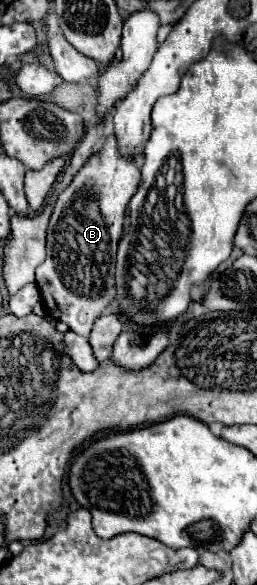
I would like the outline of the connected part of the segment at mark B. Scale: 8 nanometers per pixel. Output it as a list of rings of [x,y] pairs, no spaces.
[[[114,134],[102,138],[98,152],[94,152],[88,162],[80,168],[80,172],[72,178],[72,182],[58,194],[54,202],[54,210],[48,224],[46,238],[46,260],[36,268],[36,284],[42,294],[42,304],[46,312],[68,324],[68,328],[80,336],[88,336],[92,324],[98,316],[102,316],[104,308],[114,300],[114,262],[116,262],[116,246],[122,236],[124,214],[130,198],[134,196],[140,184],[140,166],[138,158],[120,154],[118,142]]]

